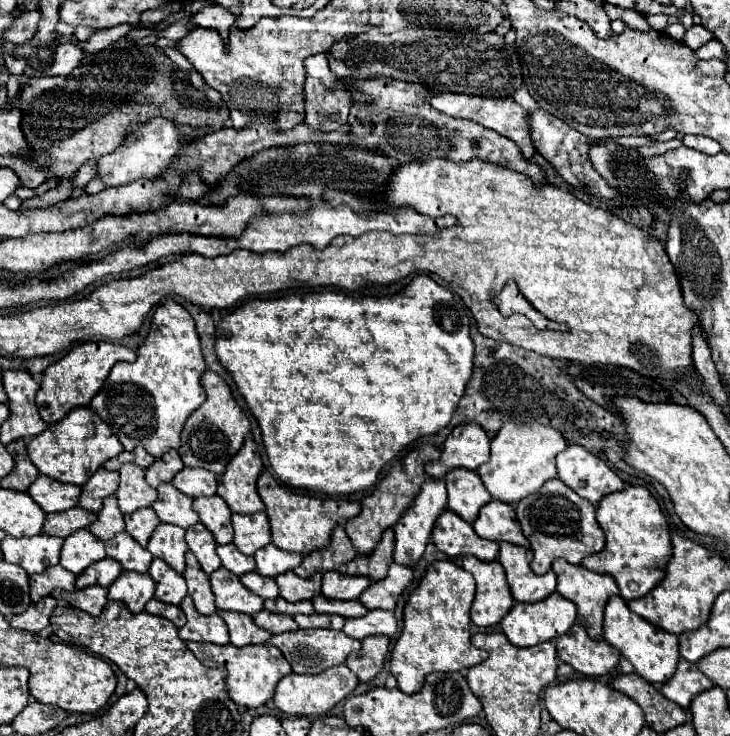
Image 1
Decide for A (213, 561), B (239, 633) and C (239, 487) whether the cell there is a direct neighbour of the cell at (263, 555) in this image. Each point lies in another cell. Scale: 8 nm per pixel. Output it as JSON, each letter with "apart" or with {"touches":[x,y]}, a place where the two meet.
{"A":"apart","B":"apart","C":"apart"}

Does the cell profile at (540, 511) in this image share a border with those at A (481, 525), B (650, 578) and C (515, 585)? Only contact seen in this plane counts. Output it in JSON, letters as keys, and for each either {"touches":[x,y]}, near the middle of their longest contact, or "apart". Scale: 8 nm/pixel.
{"A":{"touches":[520,525]},"B":{"touches":[602,532]},"C":{"touches":[530,563]}}

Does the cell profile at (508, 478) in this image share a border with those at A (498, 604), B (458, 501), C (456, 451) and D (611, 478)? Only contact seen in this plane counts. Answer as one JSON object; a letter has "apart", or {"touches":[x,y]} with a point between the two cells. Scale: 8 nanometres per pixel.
{"A":"apart","B":{"touches":[484,484]},"C":{"touches":[488,459]},"D":{"touches":[555,461]}}

